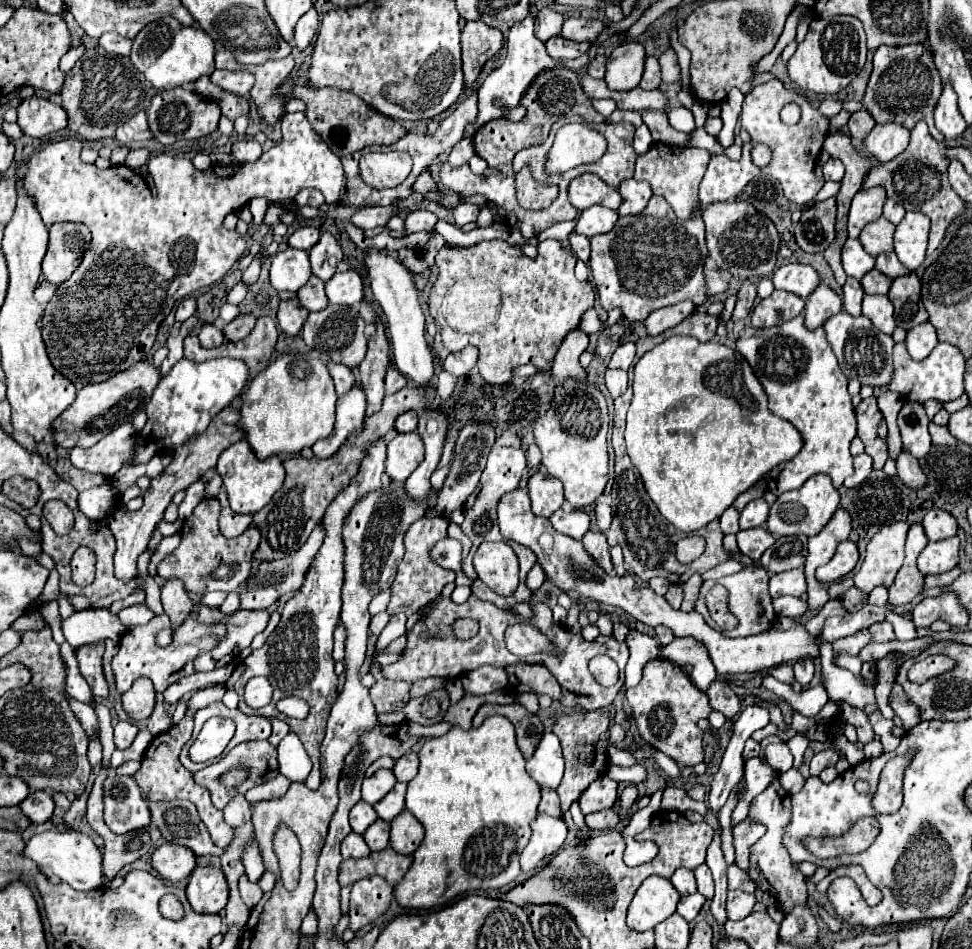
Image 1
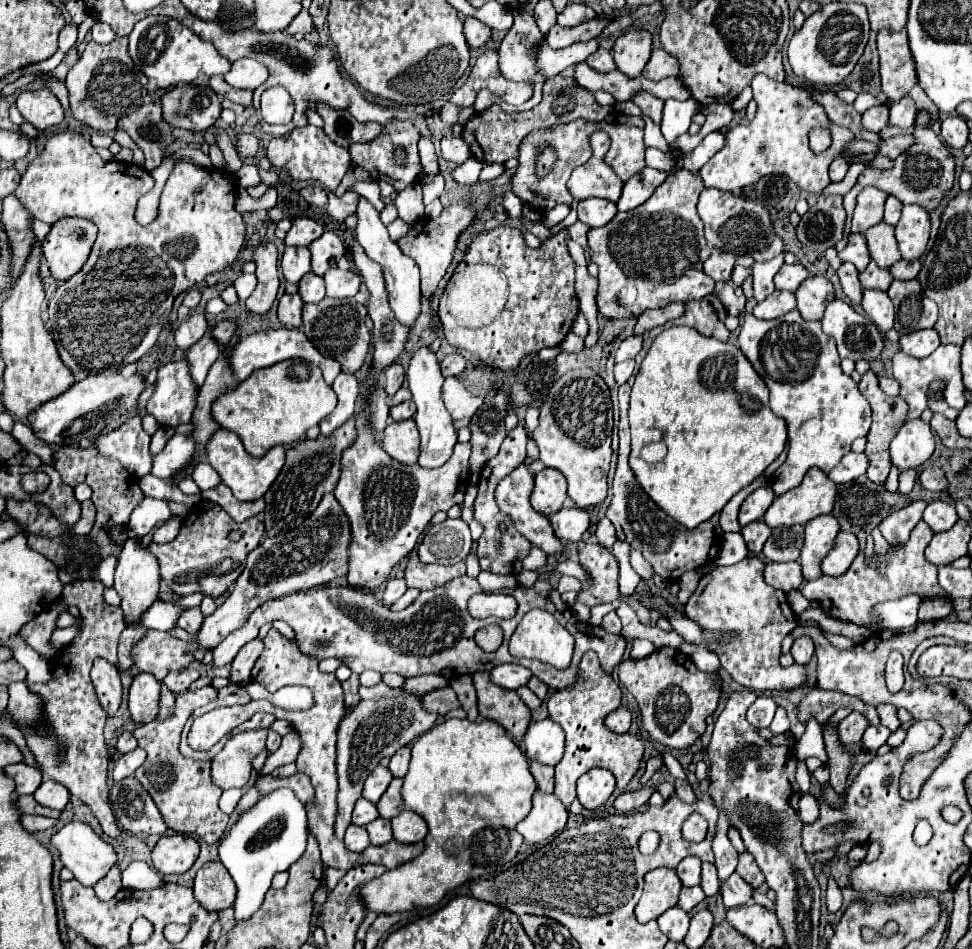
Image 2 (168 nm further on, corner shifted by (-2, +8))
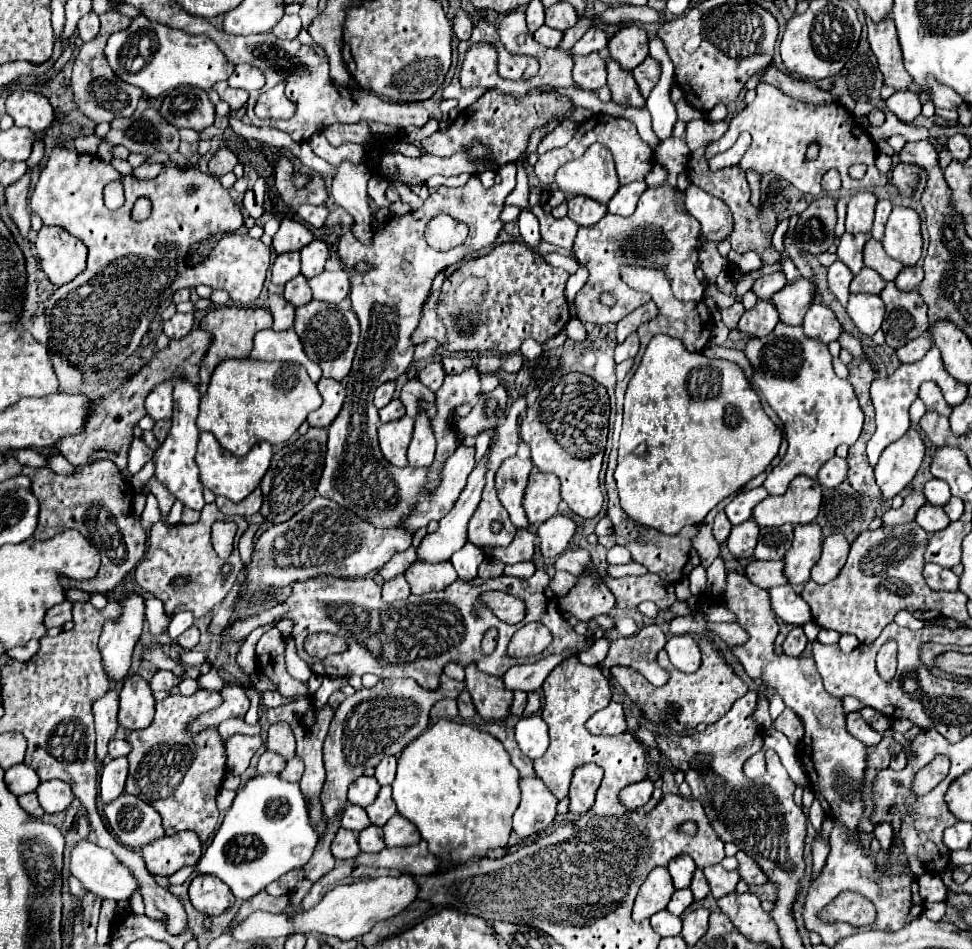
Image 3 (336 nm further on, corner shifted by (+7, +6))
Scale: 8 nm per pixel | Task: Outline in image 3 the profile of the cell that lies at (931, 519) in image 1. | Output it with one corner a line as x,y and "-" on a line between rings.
925,503
925,505
917,511
915,523
917,523
919,527
923,527
929,535
933,535
935,531
941,531
941,529
945,529
945,527
949,525
949,517
945,515
943,507

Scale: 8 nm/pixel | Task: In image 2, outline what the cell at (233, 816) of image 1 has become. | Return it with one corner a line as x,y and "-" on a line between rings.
228,789
228,791
224,791
222,797
220,797
220,809
230,815
234,811
236,803
240,801
240,797
242,797
242,789

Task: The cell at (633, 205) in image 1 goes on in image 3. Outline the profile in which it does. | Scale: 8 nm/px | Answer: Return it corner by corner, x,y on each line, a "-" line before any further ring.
637,181
637,183
631,183
631,185
623,185
613,195
613,199
607,203
609,213
623,215
623,217
631,215
637,209
637,201
639,201
643,191
645,191
645,183
643,181

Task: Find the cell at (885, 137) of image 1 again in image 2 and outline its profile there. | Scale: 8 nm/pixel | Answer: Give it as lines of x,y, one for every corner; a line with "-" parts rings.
904,97
896,103
890,103
890,127
902,127
902,129
912,127
916,113
918,113
918,109
912,103
912,99
908,99
908,97

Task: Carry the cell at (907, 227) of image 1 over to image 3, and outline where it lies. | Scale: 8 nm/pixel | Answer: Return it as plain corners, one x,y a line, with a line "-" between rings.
893,207
887,221
883,247
889,257
901,261
903,265
915,265
921,257
921,219
917,211
909,207

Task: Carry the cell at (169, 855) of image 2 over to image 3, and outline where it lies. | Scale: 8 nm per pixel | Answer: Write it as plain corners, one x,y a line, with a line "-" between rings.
191,831
165,835
141,849
147,869
153,875
171,875
181,867
195,865
201,857
201,841

